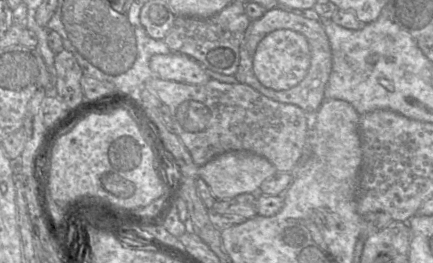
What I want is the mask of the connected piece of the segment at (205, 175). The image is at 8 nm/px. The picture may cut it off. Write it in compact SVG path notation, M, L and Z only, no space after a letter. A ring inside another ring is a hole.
M228 151L198 168L202 179L217 200L230 199L240 194L257 194L261 184L278 170L267 159L248 151Z

